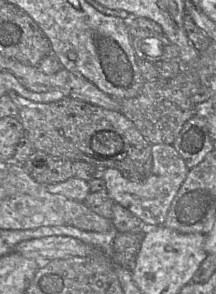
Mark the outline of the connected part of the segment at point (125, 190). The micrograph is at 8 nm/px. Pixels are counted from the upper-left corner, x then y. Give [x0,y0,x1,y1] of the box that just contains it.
[102,144,189,228]

